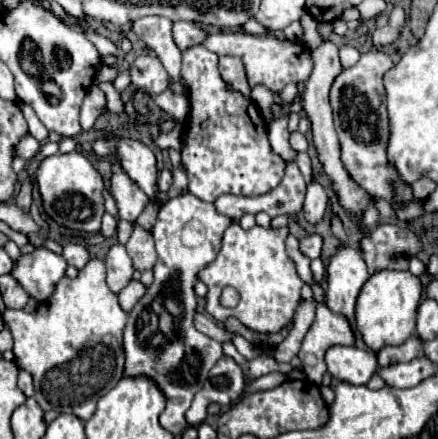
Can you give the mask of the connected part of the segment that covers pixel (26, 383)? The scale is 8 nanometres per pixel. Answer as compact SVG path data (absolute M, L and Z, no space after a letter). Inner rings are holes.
M20 371L20 377L18 377L18 387L22 389L22 393L26 397L32 397L34 395L34 387L32 387L32 375L28 371Z

